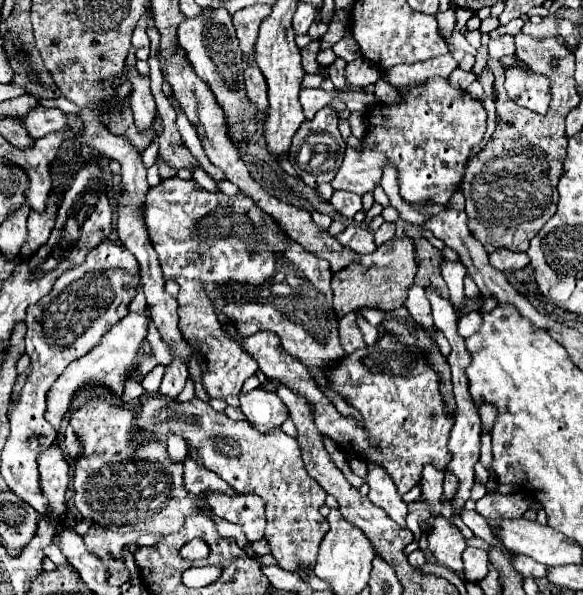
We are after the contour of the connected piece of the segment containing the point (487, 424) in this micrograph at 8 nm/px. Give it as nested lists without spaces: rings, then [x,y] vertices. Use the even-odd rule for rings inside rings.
[[[479,406],[479,418],[483,434],[491,432],[491,422],[495,422],[495,406]]]

